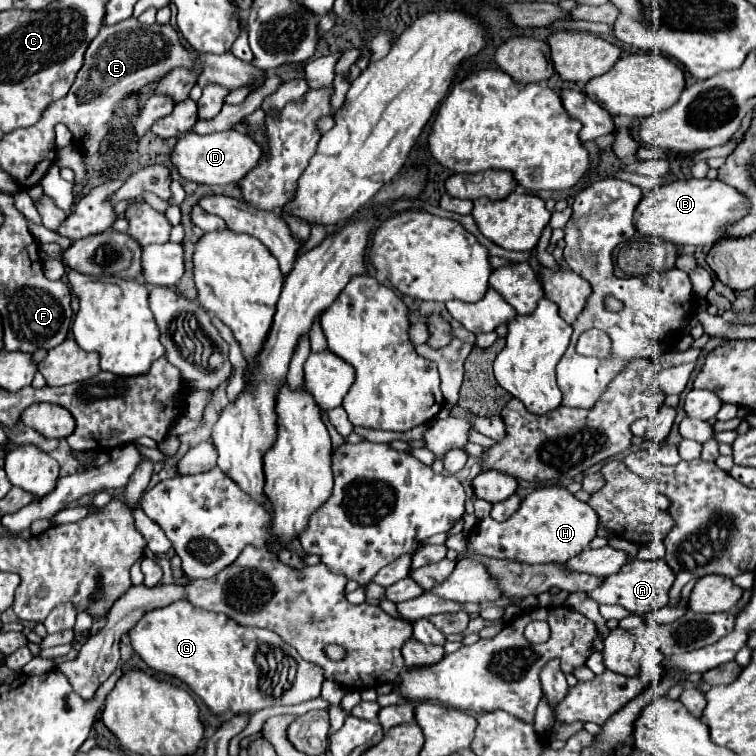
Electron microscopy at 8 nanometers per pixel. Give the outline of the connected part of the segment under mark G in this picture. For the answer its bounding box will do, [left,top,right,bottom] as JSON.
[128,601,324,715]

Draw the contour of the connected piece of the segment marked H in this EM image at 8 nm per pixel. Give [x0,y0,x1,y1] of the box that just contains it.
[470,487,598,565]

